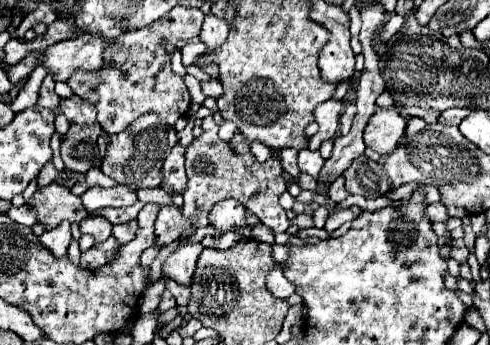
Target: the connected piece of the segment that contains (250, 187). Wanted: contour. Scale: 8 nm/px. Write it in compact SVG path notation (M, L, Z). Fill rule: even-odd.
M212 116L202 120L202 135L195 138L186 148L186 174L188 174L188 188L184 192L184 206L182 216L190 218L192 224L208 226L208 212L212 206L224 198L240 200L250 212L254 212L264 226L274 232L286 232L290 228L290 220L286 218L284 208L280 206L278 198L286 190L286 178L282 176L282 164L278 158L270 158L268 162L260 164L252 154L236 154L230 145L218 136L219 126Z

